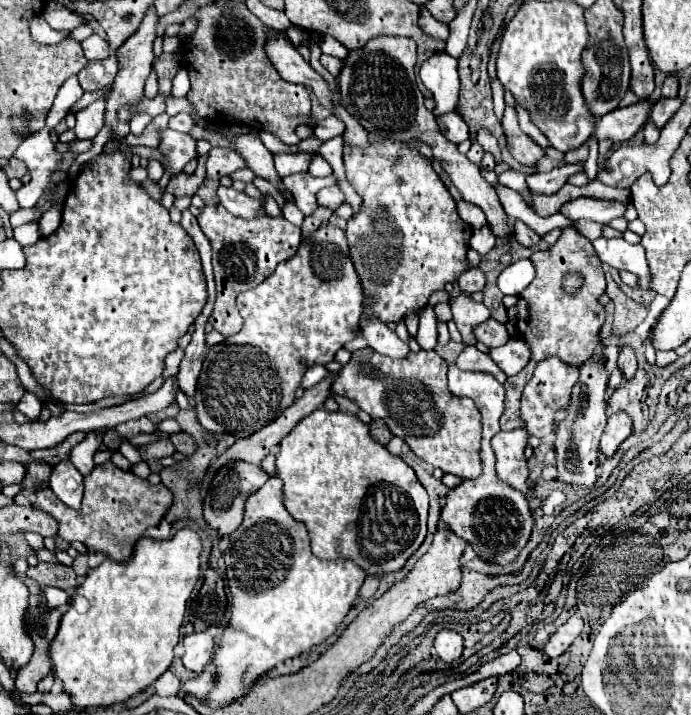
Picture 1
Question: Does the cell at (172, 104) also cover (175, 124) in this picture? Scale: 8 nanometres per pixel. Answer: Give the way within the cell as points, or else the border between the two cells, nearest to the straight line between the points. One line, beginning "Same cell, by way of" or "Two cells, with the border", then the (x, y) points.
Two cells, with the border (171, 117), (180, 113), (189, 113), (193, 116)

